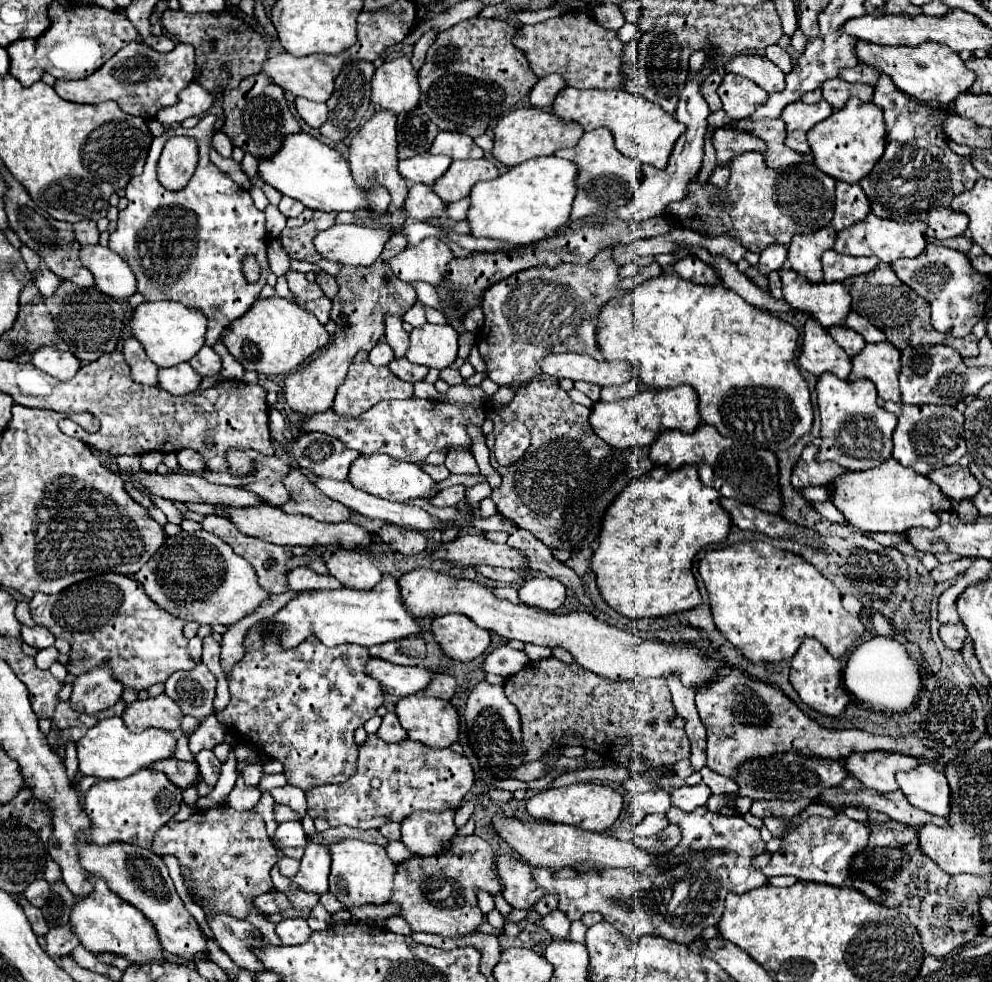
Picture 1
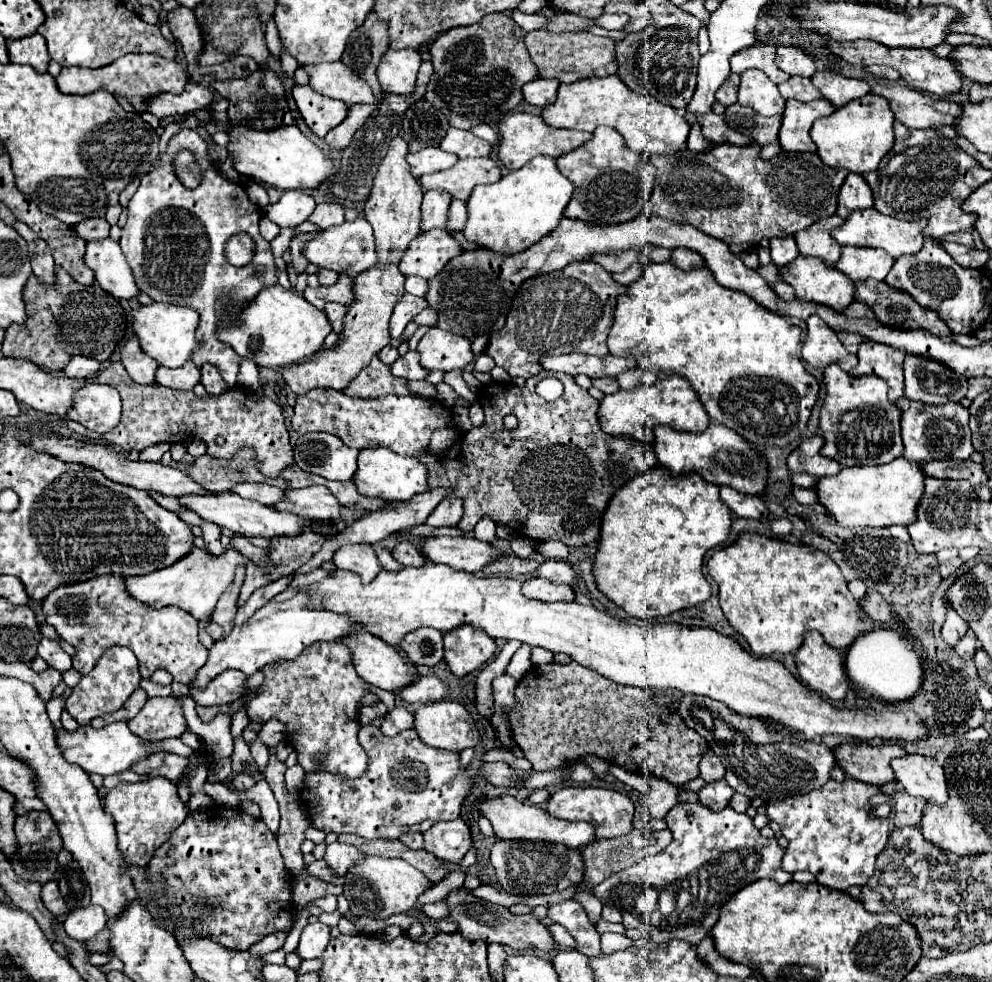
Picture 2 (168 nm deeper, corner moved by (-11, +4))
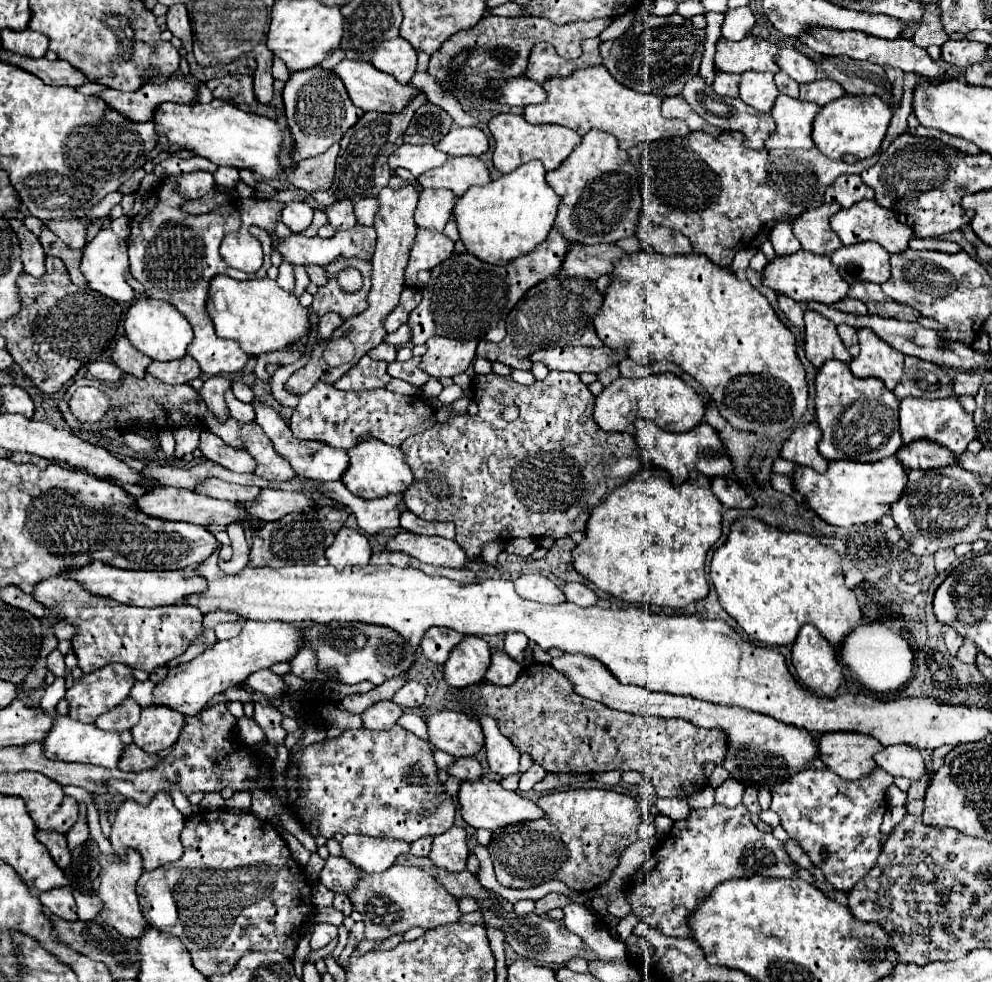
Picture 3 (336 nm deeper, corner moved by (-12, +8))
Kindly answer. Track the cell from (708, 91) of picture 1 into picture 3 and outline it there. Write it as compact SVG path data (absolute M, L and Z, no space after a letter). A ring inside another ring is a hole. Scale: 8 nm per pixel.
M716 73L712 87L714 87L714 91L718 95L738 97L738 83L740 83L740 75L734 75L734 73Z

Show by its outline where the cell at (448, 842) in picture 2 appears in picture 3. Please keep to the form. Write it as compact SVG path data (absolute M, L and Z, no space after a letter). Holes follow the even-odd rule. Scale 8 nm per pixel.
M452 827L442 835L434 837L430 861L436 867L448 869L452 873L460 873L466 869L468 859L468 845L466 845L466 831L460 827Z

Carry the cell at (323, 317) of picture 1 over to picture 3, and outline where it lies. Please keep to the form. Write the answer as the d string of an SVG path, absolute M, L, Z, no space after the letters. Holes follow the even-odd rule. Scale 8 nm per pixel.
M328 313L324 317L320 317L320 323L318 323L318 333L320 333L320 339L326 341L332 337L334 329L338 329L342 323L342 317L336 315L336 313Z

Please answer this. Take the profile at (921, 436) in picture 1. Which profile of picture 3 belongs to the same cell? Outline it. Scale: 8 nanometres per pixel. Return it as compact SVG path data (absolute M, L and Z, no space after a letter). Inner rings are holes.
M906 397L900 403L900 433L904 445L916 439L930 439L936 441L944 447L948 447L952 453L962 455L968 447L968 443L976 437L976 427L972 421L972 415L968 415L956 397L948 399L916 399L916 397Z

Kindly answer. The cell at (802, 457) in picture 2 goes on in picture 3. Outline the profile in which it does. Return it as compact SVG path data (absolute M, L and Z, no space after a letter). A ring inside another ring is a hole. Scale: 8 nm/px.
M806 423L806 425L796 427L792 435L786 439L786 443L782 445L780 457L798 465L812 467L814 471L826 471L828 461L818 453L820 437L822 433L816 423Z

